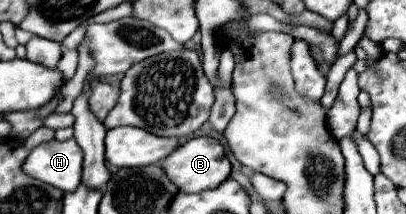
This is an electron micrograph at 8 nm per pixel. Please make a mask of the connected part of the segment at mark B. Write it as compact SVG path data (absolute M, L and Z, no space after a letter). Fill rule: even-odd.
M197 136L197 138L191 138L189 142L185 142L185 144L177 146L167 158L163 158L159 162L159 166L163 166L165 176L179 188L179 192L185 192L185 194L195 194L195 192L215 188L231 172L231 164L225 158L221 142L211 138L211 136Z

